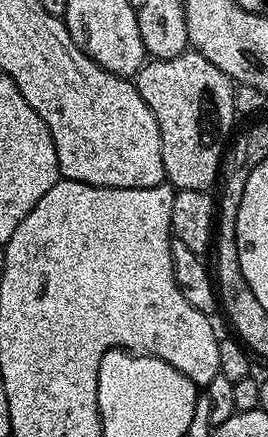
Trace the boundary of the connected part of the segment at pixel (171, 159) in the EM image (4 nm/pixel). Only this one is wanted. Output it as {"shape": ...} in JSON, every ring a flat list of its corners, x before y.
{"shape":[[189,50,178,58,149,59,136,73,134,83,158,122,162,138,162,166,167,183,176,190,209,191,213,187,211,184,215,185,221,175,221,161,225,155,226,145,234,132,232,123,238,120,234,106,236,97,234,81,226,74,222,74,222,70,218,70,218,66,214,66,214,62,207,60,202,53]]}

